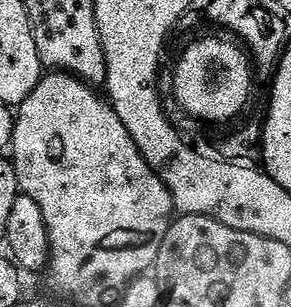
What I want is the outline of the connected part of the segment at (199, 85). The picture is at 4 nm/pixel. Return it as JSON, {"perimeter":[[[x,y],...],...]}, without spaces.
{"perimeter":[[[202,27],[191,33],[194,34],[174,53],[173,71],[168,75],[172,81],[167,83],[166,93],[164,89],[165,104],[178,101],[190,116],[210,125],[226,123],[237,116],[239,122],[251,120],[258,101],[253,98],[252,63],[242,49],[242,39],[218,27]]]}

